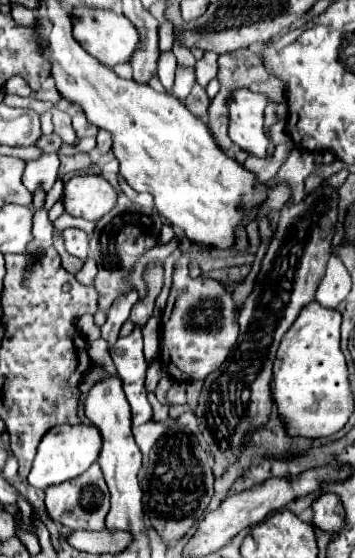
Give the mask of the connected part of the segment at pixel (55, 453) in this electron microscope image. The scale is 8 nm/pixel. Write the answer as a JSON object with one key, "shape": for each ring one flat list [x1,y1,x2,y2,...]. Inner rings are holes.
{"shape":[[55,425,47,435,43,435,37,455,29,473,29,485,35,489,47,489,49,485,57,485,69,481,81,473,85,473,101,453,101,435,95,425]]}

